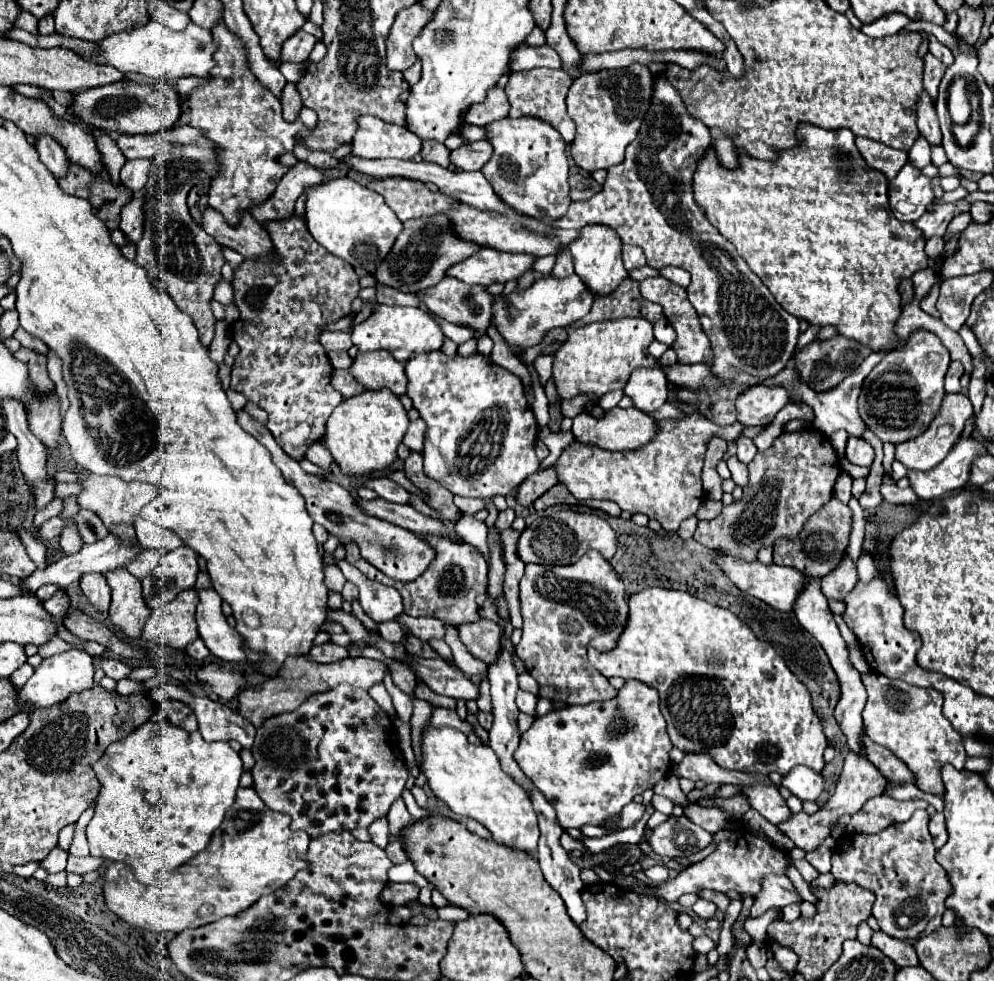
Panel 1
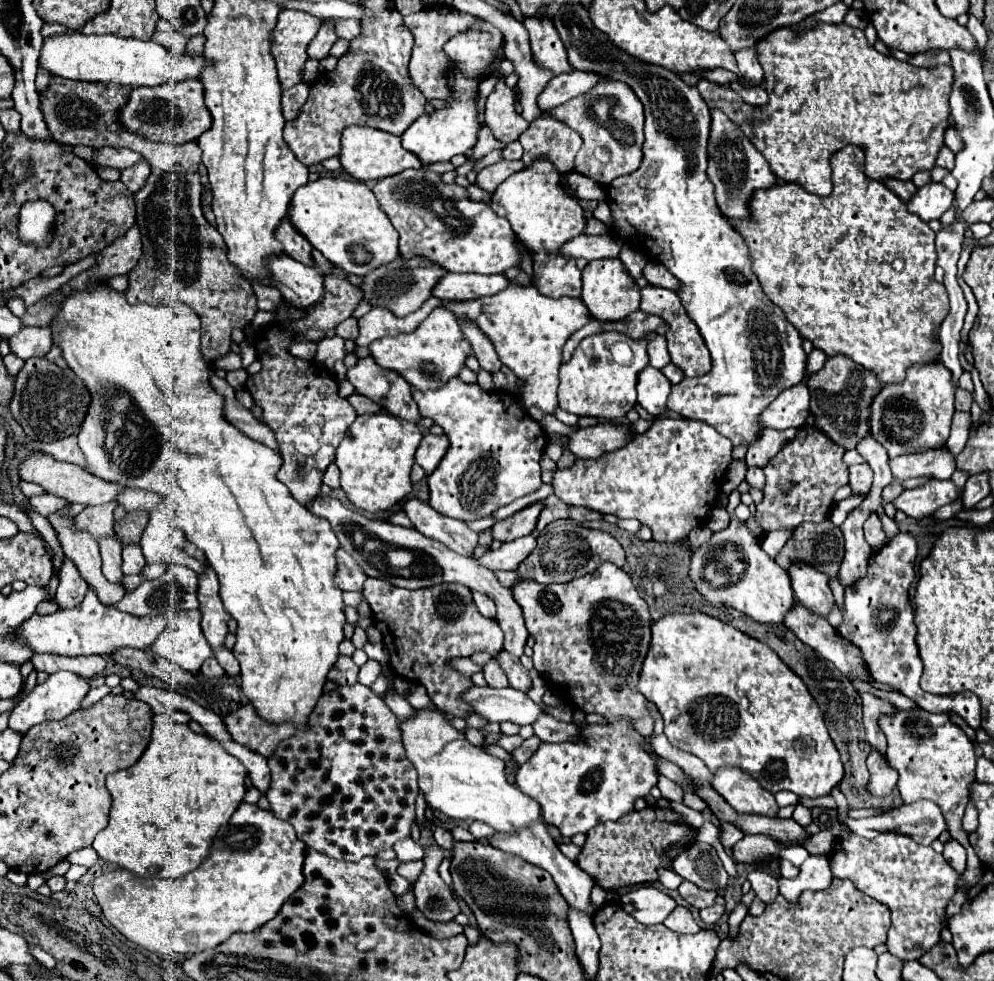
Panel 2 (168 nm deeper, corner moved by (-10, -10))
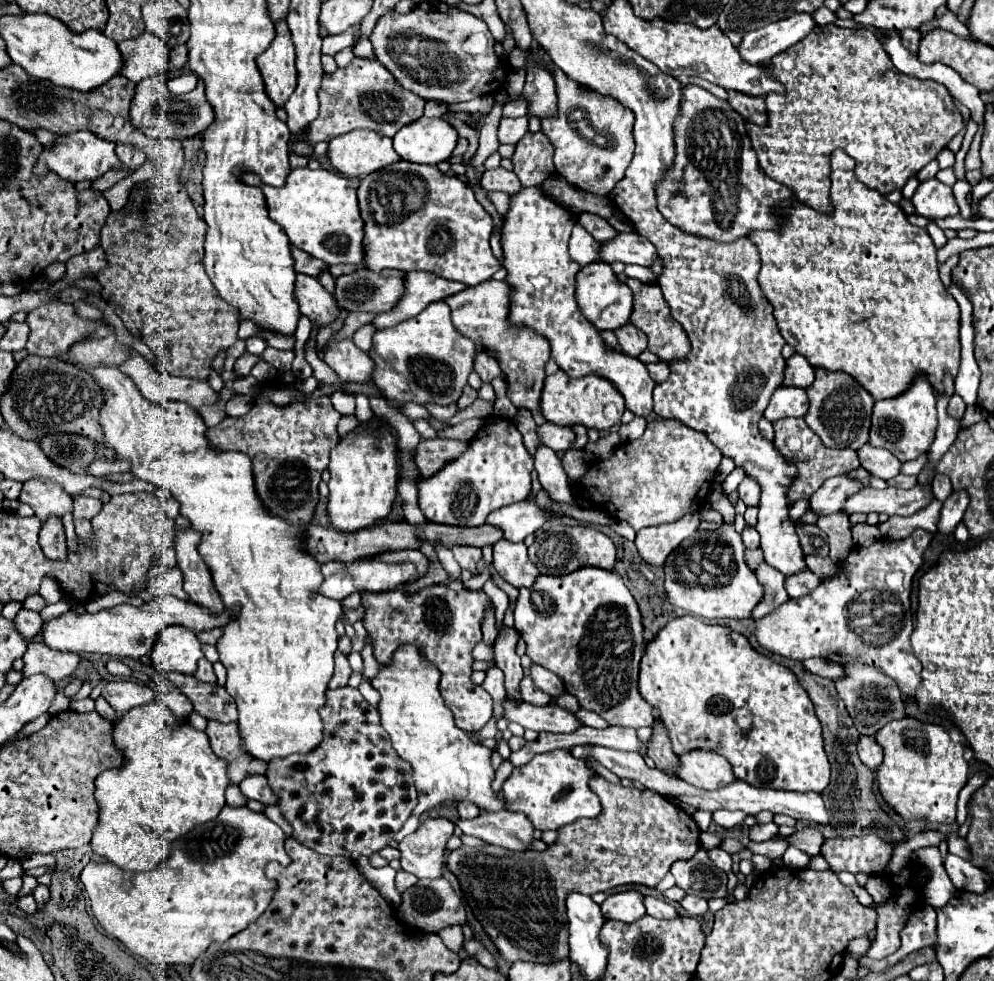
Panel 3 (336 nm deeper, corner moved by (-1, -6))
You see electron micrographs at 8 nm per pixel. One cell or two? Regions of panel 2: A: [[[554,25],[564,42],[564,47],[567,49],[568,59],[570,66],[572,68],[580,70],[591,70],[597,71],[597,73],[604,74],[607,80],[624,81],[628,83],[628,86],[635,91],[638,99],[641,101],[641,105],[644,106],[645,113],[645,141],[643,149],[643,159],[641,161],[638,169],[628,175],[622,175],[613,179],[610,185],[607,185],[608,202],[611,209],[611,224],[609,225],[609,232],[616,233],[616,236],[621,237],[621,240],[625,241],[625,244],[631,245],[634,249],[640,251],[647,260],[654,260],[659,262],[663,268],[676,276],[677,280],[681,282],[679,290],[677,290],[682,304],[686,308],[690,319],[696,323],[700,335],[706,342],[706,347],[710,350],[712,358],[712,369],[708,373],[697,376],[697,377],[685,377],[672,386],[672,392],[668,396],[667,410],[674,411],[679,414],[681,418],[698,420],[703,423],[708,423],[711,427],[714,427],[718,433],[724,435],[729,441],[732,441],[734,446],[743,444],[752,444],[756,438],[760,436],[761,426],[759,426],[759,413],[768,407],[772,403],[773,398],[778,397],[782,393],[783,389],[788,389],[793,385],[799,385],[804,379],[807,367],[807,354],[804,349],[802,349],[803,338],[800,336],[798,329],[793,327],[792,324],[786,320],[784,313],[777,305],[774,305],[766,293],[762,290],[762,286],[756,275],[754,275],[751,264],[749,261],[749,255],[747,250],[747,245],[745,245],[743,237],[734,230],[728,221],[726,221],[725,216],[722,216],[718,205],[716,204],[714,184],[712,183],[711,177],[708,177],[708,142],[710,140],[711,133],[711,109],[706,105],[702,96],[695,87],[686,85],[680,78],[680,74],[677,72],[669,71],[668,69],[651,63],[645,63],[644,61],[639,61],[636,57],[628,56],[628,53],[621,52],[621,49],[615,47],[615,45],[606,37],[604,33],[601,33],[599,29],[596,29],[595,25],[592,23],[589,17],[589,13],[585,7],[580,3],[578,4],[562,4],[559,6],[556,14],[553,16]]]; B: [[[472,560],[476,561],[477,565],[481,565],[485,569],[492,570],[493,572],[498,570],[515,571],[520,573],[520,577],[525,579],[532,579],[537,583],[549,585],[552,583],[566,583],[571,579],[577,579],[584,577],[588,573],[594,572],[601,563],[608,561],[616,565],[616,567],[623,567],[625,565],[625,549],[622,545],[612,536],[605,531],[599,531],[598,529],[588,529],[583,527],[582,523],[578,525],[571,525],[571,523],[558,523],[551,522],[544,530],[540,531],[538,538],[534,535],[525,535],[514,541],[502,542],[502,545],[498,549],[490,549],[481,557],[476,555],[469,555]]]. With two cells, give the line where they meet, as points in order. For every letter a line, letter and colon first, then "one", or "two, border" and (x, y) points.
A: one
B: two, border (537, 539), (535, 546), (518, 564), (516, 570)

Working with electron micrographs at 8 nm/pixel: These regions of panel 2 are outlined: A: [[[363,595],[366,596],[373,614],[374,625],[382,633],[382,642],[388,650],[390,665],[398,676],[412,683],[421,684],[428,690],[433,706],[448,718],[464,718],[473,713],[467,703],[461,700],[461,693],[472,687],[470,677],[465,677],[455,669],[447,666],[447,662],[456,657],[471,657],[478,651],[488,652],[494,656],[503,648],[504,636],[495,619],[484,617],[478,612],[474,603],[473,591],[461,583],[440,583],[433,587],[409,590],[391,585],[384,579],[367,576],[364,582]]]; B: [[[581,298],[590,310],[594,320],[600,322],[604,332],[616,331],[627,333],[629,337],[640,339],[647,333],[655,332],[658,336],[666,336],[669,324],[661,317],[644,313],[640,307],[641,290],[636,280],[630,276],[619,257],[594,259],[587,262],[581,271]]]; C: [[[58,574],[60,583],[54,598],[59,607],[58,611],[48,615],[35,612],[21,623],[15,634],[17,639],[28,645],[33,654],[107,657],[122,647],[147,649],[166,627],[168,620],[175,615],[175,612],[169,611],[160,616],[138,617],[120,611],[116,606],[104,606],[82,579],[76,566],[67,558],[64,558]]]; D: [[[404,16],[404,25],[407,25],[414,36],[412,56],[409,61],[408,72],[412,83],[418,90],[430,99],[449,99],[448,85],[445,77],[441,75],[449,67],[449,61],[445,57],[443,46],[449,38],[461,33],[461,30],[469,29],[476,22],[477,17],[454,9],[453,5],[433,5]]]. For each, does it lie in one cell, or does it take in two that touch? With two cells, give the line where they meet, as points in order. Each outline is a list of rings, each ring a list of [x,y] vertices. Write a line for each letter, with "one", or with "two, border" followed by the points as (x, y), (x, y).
A: one
B: two, border (638, 309), (623, 319), (600, 322)
C: two, border (88, 587), (83, 599), (73, 608), (59, 609)
D: one

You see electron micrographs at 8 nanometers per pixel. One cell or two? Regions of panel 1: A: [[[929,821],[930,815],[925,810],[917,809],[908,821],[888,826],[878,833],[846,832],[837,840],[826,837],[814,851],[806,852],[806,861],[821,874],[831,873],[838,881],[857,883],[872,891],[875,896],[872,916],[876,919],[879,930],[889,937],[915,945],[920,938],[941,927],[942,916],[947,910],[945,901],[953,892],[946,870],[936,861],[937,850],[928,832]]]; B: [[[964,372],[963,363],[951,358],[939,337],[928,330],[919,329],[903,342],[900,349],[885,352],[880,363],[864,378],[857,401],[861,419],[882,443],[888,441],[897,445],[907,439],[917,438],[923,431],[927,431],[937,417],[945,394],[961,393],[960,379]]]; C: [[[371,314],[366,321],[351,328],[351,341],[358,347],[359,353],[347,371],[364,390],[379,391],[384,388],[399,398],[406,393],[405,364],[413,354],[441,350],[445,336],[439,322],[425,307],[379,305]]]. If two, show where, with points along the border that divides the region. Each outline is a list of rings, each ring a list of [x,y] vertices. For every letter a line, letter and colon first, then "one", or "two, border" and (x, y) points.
A: two, border (836, 840), (830, 857), (831, 872)
B: two, border (952, 359), (944, 376), (945, 393)
C: two, border (359, 352), (367, 349), (386, 349), (397, 360), (405, 363)

